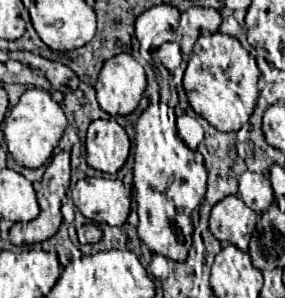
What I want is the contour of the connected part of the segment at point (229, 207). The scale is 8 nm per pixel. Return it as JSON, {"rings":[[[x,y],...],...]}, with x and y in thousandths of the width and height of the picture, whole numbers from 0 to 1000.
{"rings":[[[832,654],[775,668],[740,701],[733,775],[768,809],[796,809],[839,829],[846,842],[867,842],[895,755],[902,755],[902,715],[888,715],[888,701],[874,701]]]}

